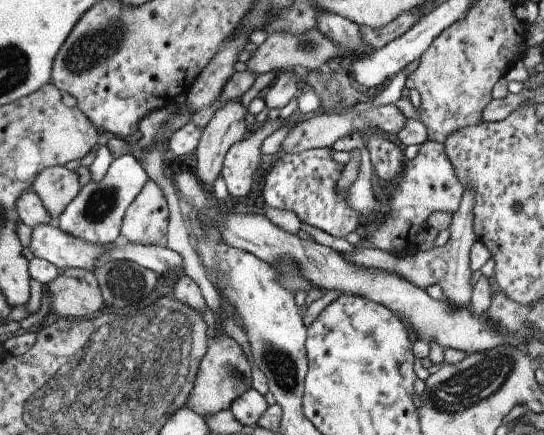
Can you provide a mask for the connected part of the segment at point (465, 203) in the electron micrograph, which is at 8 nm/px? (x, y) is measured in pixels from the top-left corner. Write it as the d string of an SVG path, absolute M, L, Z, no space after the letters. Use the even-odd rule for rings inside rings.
M462 188L462 200L460 200L460 208L452 214L452 222L450 222L450 240L440 246L440 248L432 248L428 252L408 252L406 256L398 258L394 254L388 254L384 250L374 250L368 246L356 246L352 254L342 254L346 260L364 266L366 270L386 270L392 272L400 278L410 278L410 282L414 284L414 278L428 278L432 282L436 282L442 288L444 294L444 302L452 304L454 308L462 308L470 302L470 296L474 292L474 286L470 284L472 278L472 268L470 268L470 248L478 242L476 234L474 234L474 224L472 224L472 206L474 206L474 194L468 188Z

